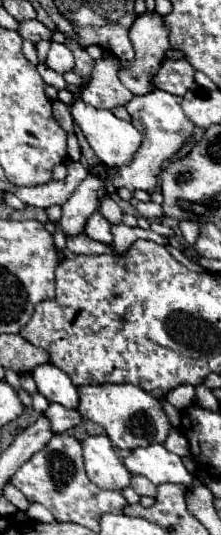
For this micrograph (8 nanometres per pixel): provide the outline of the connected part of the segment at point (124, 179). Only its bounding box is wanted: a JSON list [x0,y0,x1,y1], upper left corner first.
[108,89,194,193]

